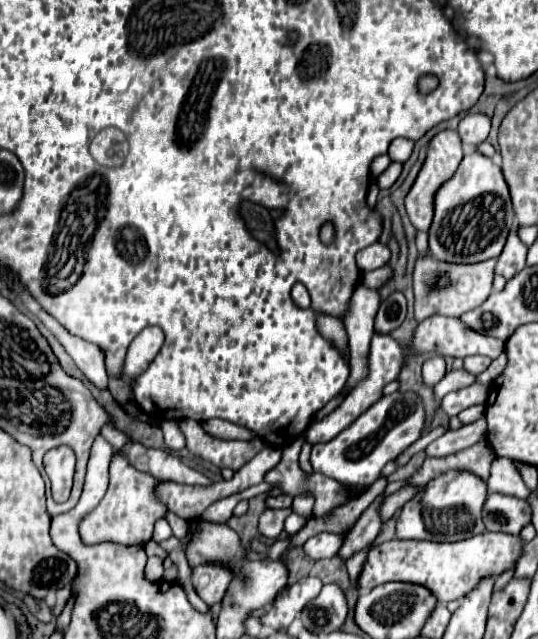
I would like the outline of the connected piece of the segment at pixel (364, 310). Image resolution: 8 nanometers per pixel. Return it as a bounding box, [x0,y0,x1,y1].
[343,286,379,390]

